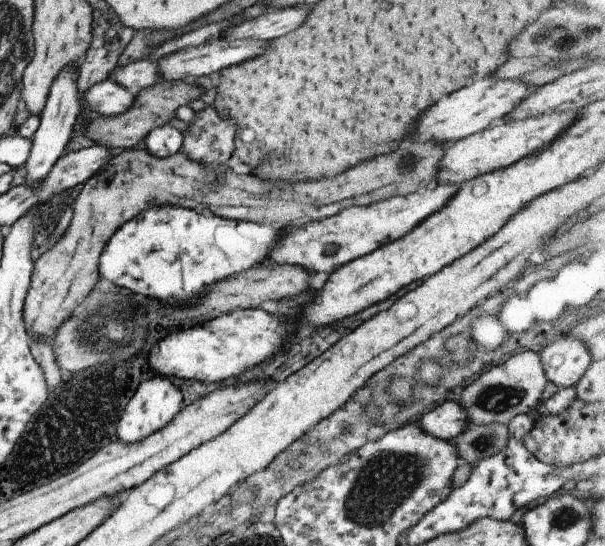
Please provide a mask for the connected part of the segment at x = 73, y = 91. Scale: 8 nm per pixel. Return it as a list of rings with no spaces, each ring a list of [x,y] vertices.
[[[79,66],[65,67],[64,71],[61,71],[52,82],[44,109],[40,114],[39,128],[34,135],[30,136],[32,147],[29,158],[23,167],[26,170],[26,180],[23,184],[34,185],[41,182],[44,176],[47,176],[50,168],[57,162],[57,159],[66,151],[65,145],[72,137],[75,126],[78,126],[78,117],[82,112],[82,102],[77,82],[78,70]]]

